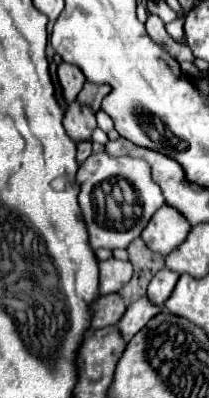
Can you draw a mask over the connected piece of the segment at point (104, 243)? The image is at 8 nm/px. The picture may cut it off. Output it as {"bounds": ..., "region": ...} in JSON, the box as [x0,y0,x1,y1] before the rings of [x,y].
{"bounds":[77,152,165,248],"region":[[[107,152],[91,154],[79,168],[77,180],[81,186],[79,206],[89,230],[89,242],[97,248],[127,248],[151,220],[151,216],[165,204],[159,184],[151,178],[151,168],[141,158],[109,156]]]}

